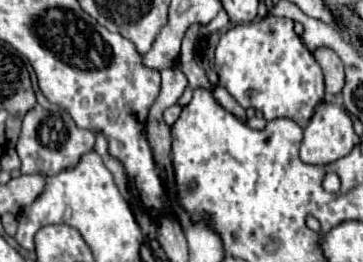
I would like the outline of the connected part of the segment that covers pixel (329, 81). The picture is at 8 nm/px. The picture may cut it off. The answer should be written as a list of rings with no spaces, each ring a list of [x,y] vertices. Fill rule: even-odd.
[[[320,47],[314,51],[316,61],[320,63],[322,71],[324,71],[324,79],[326,79],[326,93],[330,95],[338,95],[344,89],[344,65],[340,61],[340,57],[326,47]]]

